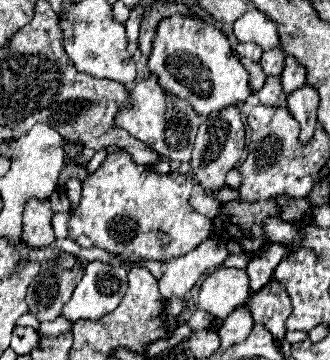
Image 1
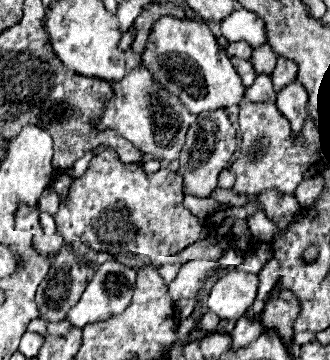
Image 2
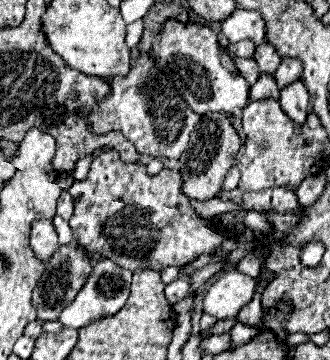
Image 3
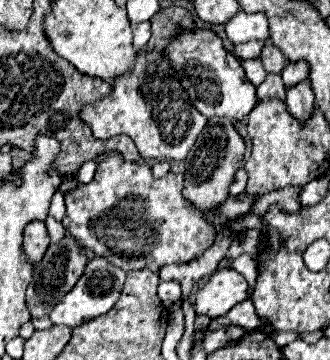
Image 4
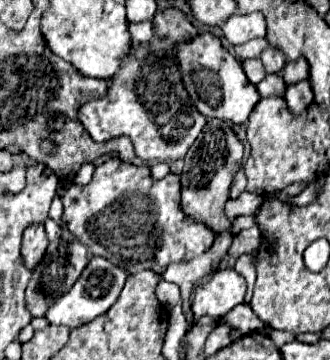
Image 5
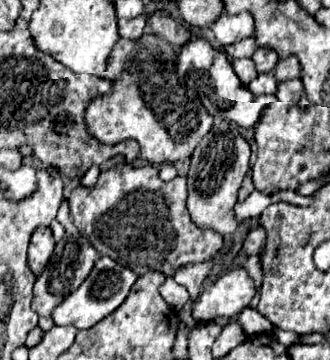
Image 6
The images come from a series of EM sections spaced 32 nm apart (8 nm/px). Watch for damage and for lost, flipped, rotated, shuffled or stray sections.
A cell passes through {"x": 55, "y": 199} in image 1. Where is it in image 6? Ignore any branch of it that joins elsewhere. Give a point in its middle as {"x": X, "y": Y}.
{"x": 72, "y": 259}

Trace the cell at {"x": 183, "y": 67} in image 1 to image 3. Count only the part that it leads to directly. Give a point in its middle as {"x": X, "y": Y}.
{"x": 207, "y": 76}

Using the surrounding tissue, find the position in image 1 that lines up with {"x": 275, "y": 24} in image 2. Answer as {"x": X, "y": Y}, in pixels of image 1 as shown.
{"x": 285, "y": 26}

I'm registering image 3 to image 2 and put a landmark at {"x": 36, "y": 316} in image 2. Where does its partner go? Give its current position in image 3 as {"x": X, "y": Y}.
{"x": 32, "y": 316}

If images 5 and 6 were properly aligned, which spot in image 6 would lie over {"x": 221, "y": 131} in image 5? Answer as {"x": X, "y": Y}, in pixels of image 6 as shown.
{"x": 229, "y": 131}

